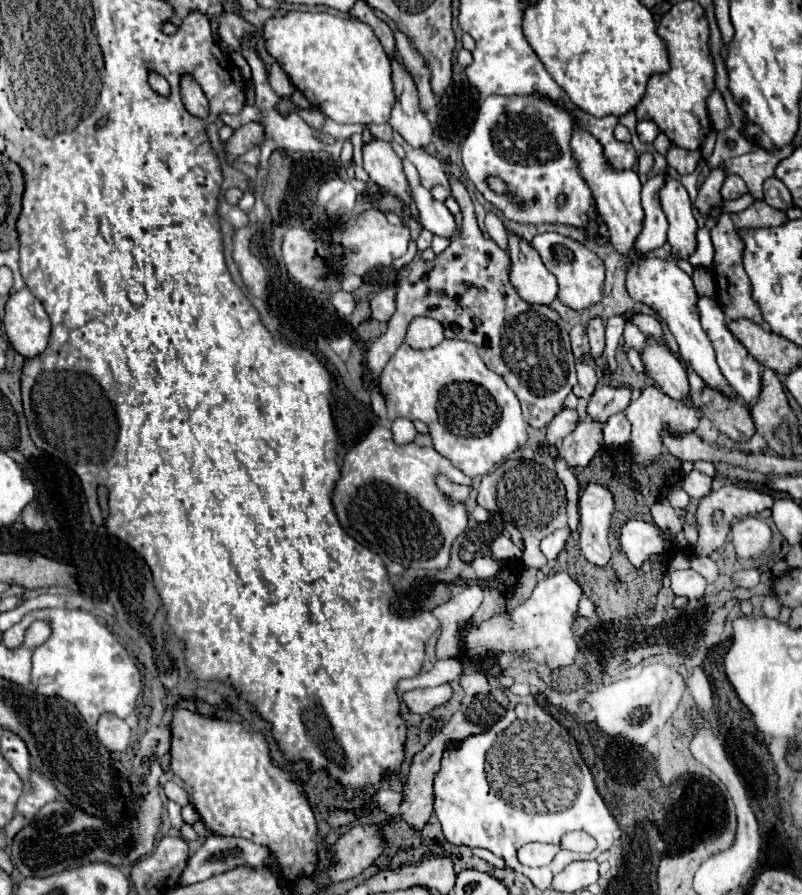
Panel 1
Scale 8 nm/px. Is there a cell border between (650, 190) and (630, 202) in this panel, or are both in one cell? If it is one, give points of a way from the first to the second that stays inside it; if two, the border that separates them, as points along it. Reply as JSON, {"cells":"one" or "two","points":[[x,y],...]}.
{"cells":"two","points":[[634,256],[632,246],[642,231],[642,222],[644,221],[644,209],[641,205],[643,183]]}

